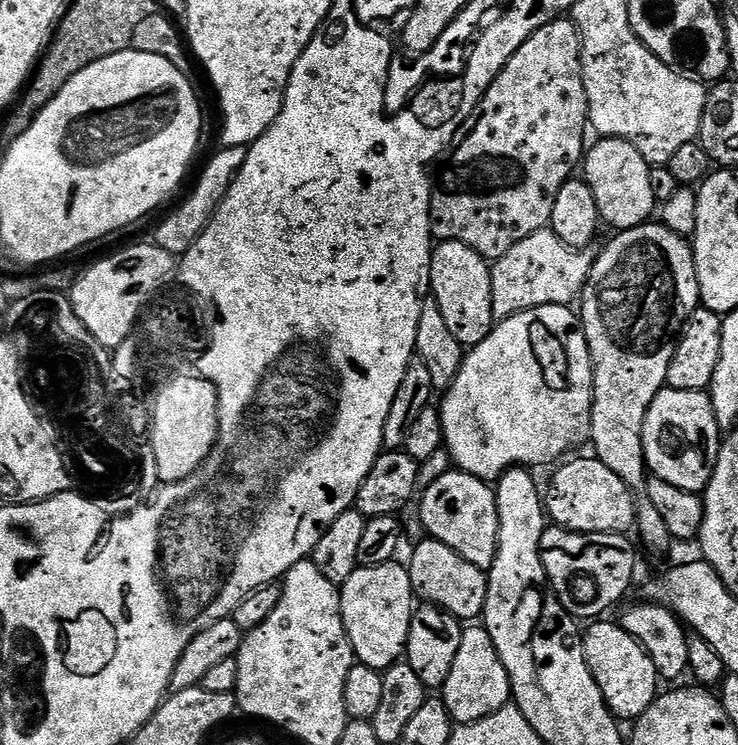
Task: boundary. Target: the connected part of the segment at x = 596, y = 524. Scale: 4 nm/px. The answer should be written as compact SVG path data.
M571 460L561 463L555 469L557 472L553 474L548 488L546 484L547 519L555 527L571 532L631 533L636 523L638 504L626 482L622 482L622 478L618 478L618 474L614 474L614 470L610 470L610 466L606 466L601 460Z

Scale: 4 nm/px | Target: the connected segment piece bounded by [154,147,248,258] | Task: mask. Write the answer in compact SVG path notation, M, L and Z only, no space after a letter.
M221 147L208 160L208 165L200 172L196 180L196 189L188 196L188 201L177 212L172 212L156 228L154 243L162 250L166 250L174 258L183 257L190 250L193 242L200 237L200 233L208 226L213 212L220 207L228 187L232 185L232 179L238 174L242 162L246 158L248 148L225 148Z

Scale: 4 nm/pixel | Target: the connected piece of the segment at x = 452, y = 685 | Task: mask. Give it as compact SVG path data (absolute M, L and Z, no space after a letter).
M482 626L464 628L462 646L458 646L454 666L450 666L450 674L442 689L442 699L457 725L478 722L502 710L512 700L512 687L506 666L502 666L502 658L498 658L498 650L494 650L494 642Z

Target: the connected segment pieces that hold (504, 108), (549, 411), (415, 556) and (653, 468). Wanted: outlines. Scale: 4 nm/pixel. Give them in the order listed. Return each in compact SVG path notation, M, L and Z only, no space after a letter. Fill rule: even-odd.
M557 18L525 36L522 46L518 46L518 50L510 58L510 62L506 62L504 69L492 78L491 84L485 87L480 101L476 104L476 109L466 118L466 122L462 122L462 126L454 134L454 138L446 145L446 155L438 164L440 169L434 172L430 180L432 185L433 237L437 241L462 242L466 246L470 246L470 250L483 256L485 260L495 262L504 257L506 250L510 250L510 246L518 246L518 242L522 242L522 238L530 238L530 234L549 227L554 214L554 198L558 198L558 190L562 190L564 183L575 173L572 172L575 168L577 171L578 165L585 155L584 131L587 133L589 128L588 99L582 78L582 62L580 61L580 32L577 31L576 25L572 23L571 19Z
M543 304L537 308L528 308L525 312L519 312L513 316L503 317L481 344L473 344L467 349L454 382L443 393L443 396L444 401L439 401L438 407L444 431L444 448L449 458L456 463L453 465L459 471L485 482L496 482L505 472L514 468L527 466L529 469L536 470L539 464L553 463L552 465L555 465L563 461L565 457L572 454L567 454L567 452L572 452L575 448L582 447L583 444L587 445L592 435L592 359L579 315L566 304Z
M431 538L424 541L412 552L412 561L406 564L412 583L412 591L421 601L444 608L461 622L472 622L483 617L488 597L488 577L485 569L466 562L450 546Z
M666 386L654 398L644 423L644 463L655 479L670 482L670 486L678 486L684 492L703 493L714 474L721 443L722 429L707 391L674 390Z

